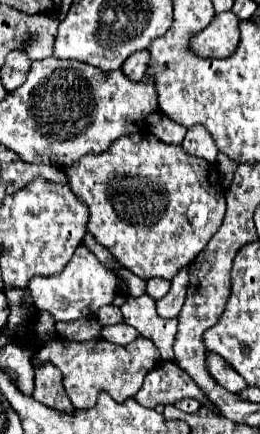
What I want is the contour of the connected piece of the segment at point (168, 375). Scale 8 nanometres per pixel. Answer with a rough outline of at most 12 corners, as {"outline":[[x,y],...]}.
{"outline":[[174,361],[152,369],[134,399],[144,407],[196,399],[220,415]]}

